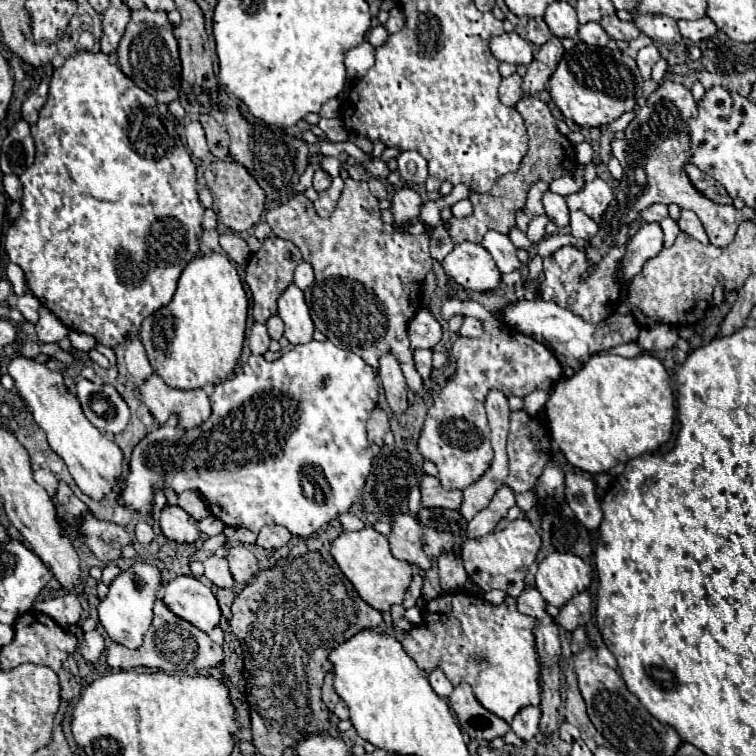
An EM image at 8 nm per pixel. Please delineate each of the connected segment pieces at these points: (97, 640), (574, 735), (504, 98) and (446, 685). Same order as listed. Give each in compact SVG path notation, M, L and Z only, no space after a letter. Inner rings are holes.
M93 630L93 632L85 632L83 634L83 644L81 644L81 652L83 652L83 658L89 660L89 662L97 662L97 658L101 656L103 652L103 636Z
M563 722L563 724L559 726L559 738L571 744L573 740L577 740L577 738L579 738L579 730L577 730L575 726L571 726L569 722Z
M513 74L509 78L503 78L501 88L499 88L499 98L505 106L515 106L521 100L523 92L521 92L521 76Z
M433 670L429 674L429 684L435 690L435 694L441 696L441 698L447 698L451 694L451 690L453 690L453 684L445 678L445 674L441 670Z

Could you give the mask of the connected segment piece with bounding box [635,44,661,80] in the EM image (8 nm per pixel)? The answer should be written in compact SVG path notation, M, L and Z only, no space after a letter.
M651 44L651 46L645 46L645 48L641 48L641 50L637 52L635 62L637 62L639 72L641 72L641 76L643 76L645 80L651 78L651 68L655 66L655 62L657 62L659 58L661 58L661 56L659 56L659 50L657 50L653 44Z

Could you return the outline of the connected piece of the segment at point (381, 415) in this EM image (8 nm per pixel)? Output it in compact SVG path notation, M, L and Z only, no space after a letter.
M377 404L375 410L371 412L369 420L367 420L367 436L369 436L369 442L375 442L375 444L383 446L383 438L385 438L387 432L389 432L389 416Z

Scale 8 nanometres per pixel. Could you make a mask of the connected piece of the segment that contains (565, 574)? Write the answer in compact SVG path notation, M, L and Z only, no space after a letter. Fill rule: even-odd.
M553 552L537 566L535 586L547 604L563 606L591 584L591 566L571 552Z

